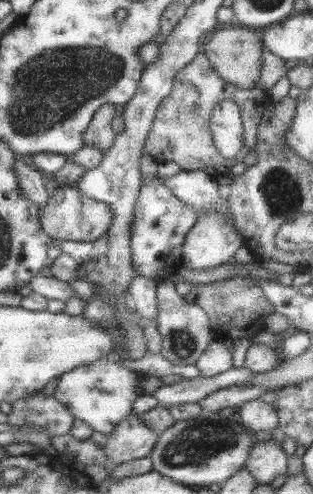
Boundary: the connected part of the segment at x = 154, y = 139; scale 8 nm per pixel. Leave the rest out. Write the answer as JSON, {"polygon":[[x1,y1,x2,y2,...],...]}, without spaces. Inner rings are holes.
{"polygon":[[197,53,189,63,176,72,171,91,155,111,147,137,144,151,153,157,157,164,173,162,181,171,203,170,207,174,224,174,234,164,243,162,249,151,254,150,256,130,261,120,261,106,253,101,250,89,236,88,218,78,215,69,203,53],[221,100,232,100,237,104,242,118,244,143,236,158,225,159,217,153,211,140,209,119,213,106]]}

